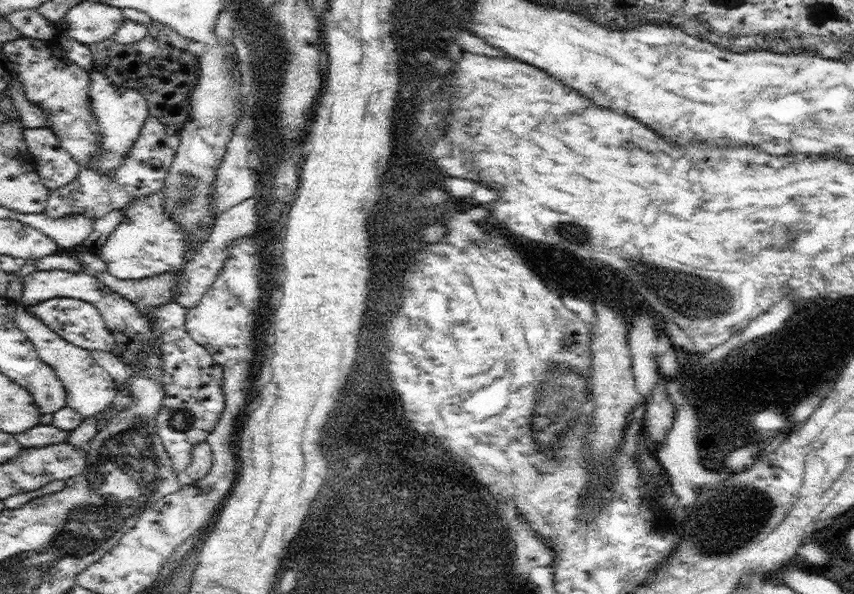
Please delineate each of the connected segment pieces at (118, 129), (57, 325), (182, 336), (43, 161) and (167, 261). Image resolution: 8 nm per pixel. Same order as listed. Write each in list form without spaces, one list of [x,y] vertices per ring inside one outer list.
[[[95,70],[93,74],[93,92],[91,92],[91,112],[97,118],[97,124],[101,126],[101,146],[103,152],[95,154],[89,166],[89,170],[97,170],[107,174],[115,174],[121,170],[129,158],[129,152],[141,140],[141,130],[145,128],[145,116],[147,116],[147,102],[145,94],[135,88],[121,88],[101,76],[101,70]]]
[[[65,298],[45,300],[45,302],[37,304],[37,306],[31,306],[31,312],[35,316],[39,316],[41,320],[45,320],[65,340],[77,344],[79,348],[105,350],[105,352],[113,352],[117,348],[117,336],[115,336],[115,332],[109,328],[109,324],[103,318],[101,310],[95,304],[87,302],[87,300],[65,300]]]
[[[167,302],[163,306],[155,306],[147,310],[147,320],[153,324],[153,328],[159,328],[163,332],[163,344],[161,344],[161,376],[165,402],[163,410],[157,416],[157,436],[161,436],[161,442],[173,462],[175,474],[185,472],[191,464],[191,450],[193,446],[207,440],[207,436],[217,428],[217,422],[221,420],[221,412],[225,408],[225,396],[223,396],[223,368],[215,364],[213,356],[207,352],[205,346],[197,346],[191,334],[185,328],[187,322],[187,308],[173,302]]]
[[[29,128],[25,130],[25,140],[33,152],[39,178],[51,190],[65,188],[69,182],[79,178],[83,166],[79,166],[75,156],[61,146],[51,128]]]
[[[163,192],[149,194],[139,198],[127,208],[121,208],[127,214],[127,220],[109,236],[109,242],[99,250],[99,256],[107,262],[109,274],[115,274],[121,280],[149,280],[167,272],[175,272],[185,264],[189,250],[187,234],[181,224],[177,224],[165,210]]]

